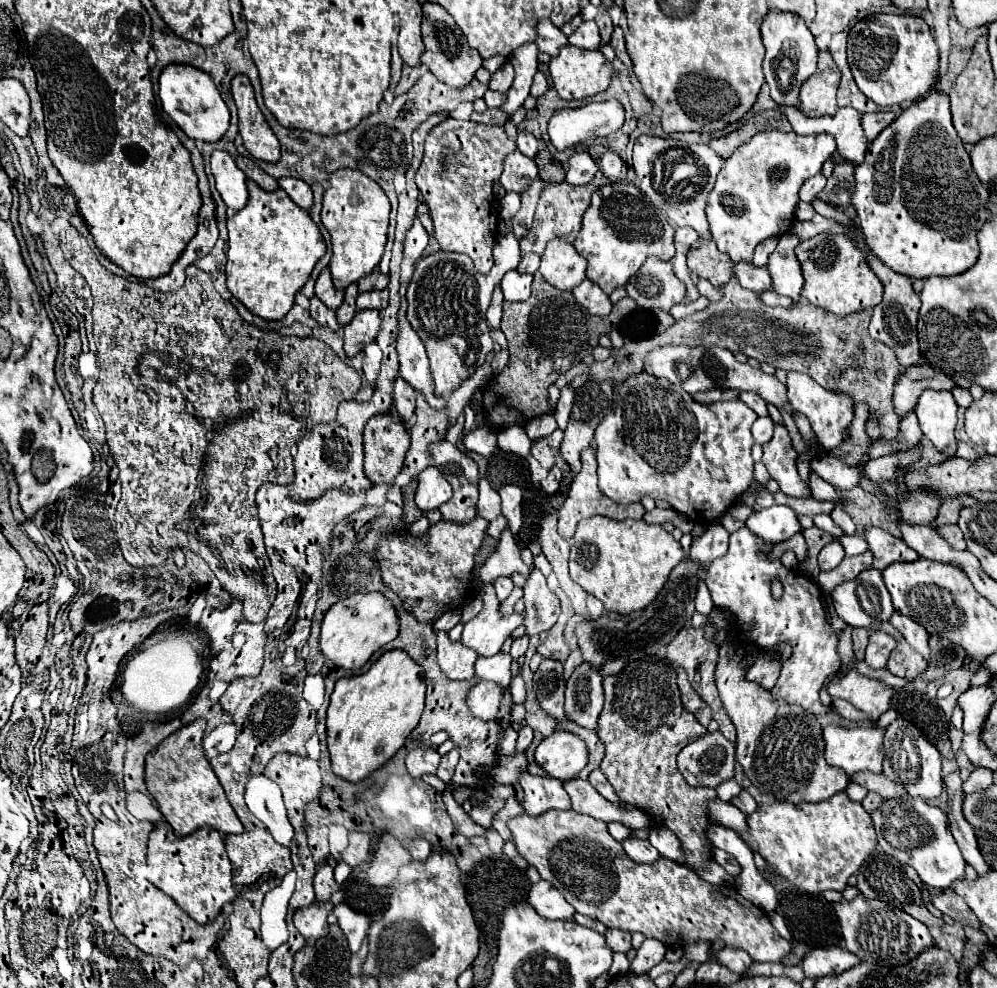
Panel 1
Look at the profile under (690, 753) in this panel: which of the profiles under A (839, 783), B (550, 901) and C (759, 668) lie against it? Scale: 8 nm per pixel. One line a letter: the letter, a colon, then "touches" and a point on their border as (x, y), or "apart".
A: touches (735, 750)
B: apart
C: apart

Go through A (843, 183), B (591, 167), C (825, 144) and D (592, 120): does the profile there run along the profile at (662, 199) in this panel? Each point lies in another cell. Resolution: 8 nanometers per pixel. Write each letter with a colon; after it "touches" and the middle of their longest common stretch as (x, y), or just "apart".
A: apart
B: apart
C: touches (708, 198)
D: apart

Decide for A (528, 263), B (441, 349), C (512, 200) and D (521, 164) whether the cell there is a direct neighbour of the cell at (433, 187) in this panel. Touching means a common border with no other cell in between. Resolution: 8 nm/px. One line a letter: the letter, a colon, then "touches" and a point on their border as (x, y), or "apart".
A: apart
B: touches (472, 260)
C: touches (497, 210)
D: touches (503, 163)

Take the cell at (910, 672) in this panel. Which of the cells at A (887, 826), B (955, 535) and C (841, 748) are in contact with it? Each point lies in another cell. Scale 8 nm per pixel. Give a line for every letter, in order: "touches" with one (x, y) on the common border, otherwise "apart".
A: apart
B: apart
C: apart

